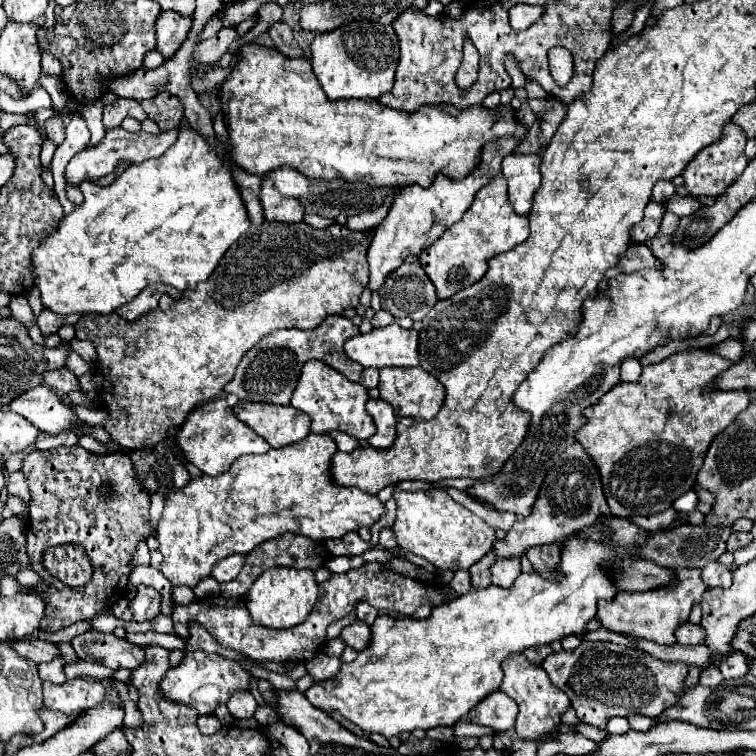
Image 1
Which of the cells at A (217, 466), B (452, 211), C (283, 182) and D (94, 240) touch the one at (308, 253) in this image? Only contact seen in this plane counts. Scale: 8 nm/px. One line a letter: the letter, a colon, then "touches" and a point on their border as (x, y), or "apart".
A: touches (197, 406)
B: touches (367, 261)
C: apart
D: touches (219, 261)

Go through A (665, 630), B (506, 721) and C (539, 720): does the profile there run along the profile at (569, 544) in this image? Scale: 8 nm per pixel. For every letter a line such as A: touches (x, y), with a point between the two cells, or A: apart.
A: touches (606, 600)
B: touches (480, 701)
C: touches (502, 669)

